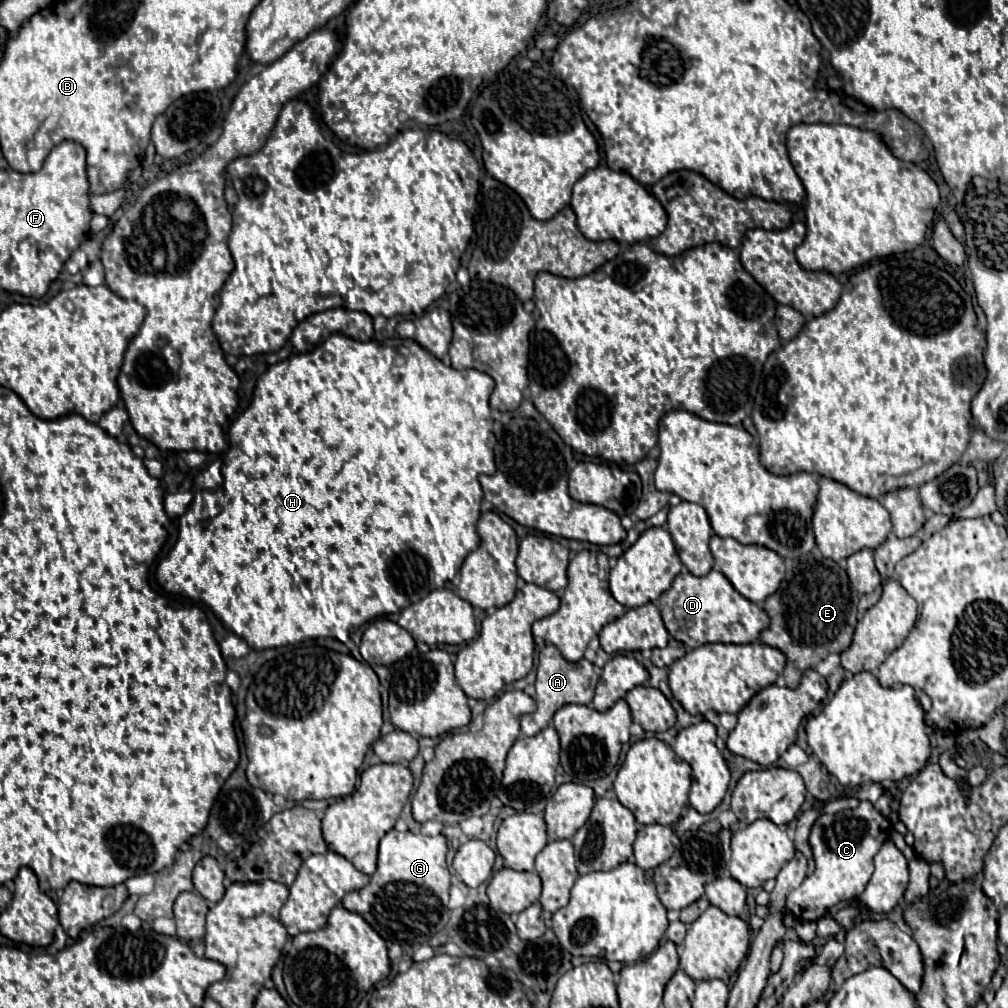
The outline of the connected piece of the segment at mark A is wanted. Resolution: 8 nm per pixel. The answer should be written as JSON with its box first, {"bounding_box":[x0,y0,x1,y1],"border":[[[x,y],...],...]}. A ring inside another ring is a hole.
{"bounding_box":[521,645,599,737],"border":[[[545,645],[539,651],[539,665],[537,665],[537,681],[535,681],[535,703],[537,703],[537,711],[533,715],[523,715],[521,717],[521,731],[531,737],[537,735],[543,727],[547,727],[555,715],[555,711],[567,703],[579,703],[579,705],[587,705],[593,699],[595,693],[595,685],[599,681],[599,675],[595,671],[595,665],[589,663],[587,659],[581,659],[577,663],[569,663],[563,659],[563,655],[559,653],[559,649],[555,645]]]}

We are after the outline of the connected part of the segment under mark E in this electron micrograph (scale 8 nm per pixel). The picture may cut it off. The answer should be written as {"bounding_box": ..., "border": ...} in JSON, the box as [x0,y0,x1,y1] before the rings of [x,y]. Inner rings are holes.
{"bounding_box":[759,553,857,689],"border":[[[809,553],[799,559],[791,579],[783,581],[779,591],[765,599],[763,609],[769,615],[771,625],[761,631],[759,641],[785,653],[787,665],[783,679],[787,687],[795,689],[805,669],[815,667],[829,653],[841,653],[851,645],[857,611],[851,609],[849,595],[851,589],[845,569],[819,553]]]}

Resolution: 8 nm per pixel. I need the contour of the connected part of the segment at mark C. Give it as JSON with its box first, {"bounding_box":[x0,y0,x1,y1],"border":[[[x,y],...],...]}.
{"bounding_box":[787,801,891,921],"border":[[[861,801],[855,809],[843,809],[833,815],[819,815],[811,827],[809,845],[815,859],[815,871],[789,893],[787,909],[797,921],[817,921],[829,907],[839,901],[849,901],[859,895],[873,875],[873,857],[879,847],[889,839],[891,823],[883,817],[873,803]]]}

